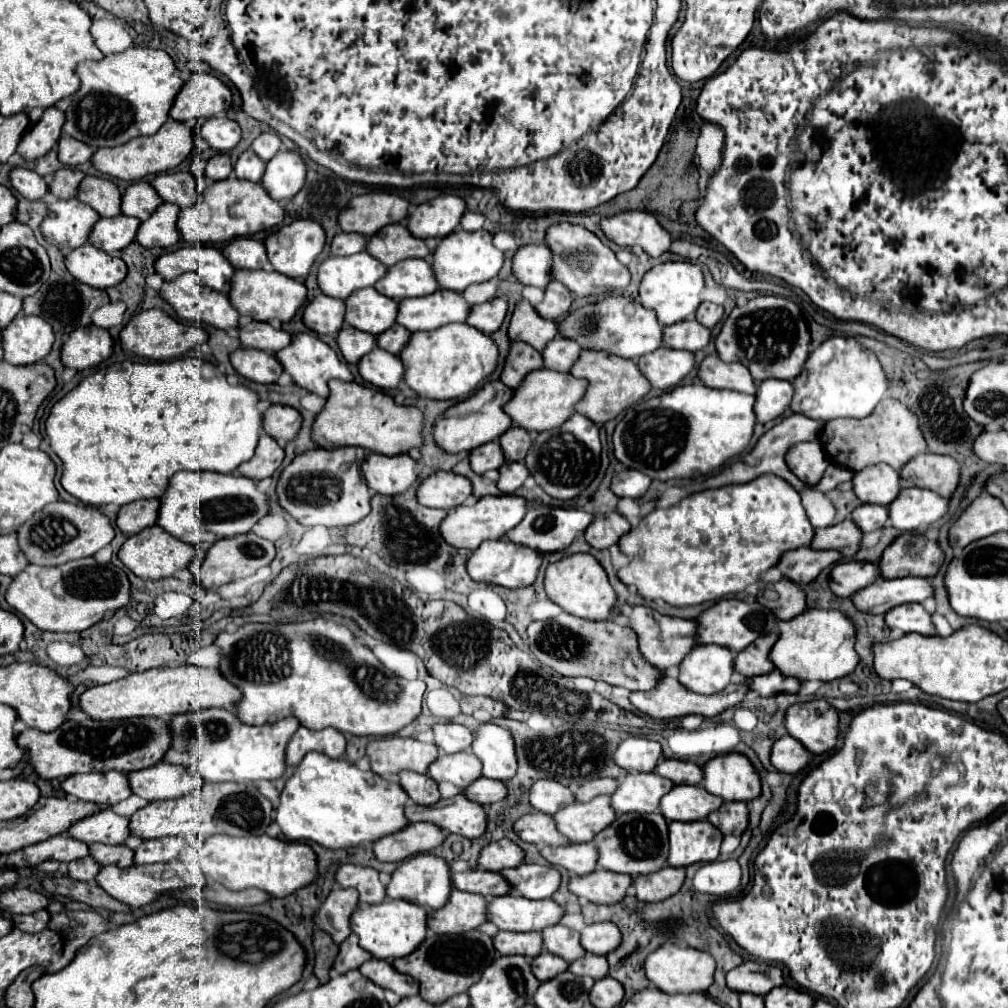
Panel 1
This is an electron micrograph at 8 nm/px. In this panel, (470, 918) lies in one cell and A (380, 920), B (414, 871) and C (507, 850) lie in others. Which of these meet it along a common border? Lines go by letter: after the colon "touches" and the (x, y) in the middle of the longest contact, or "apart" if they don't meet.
A: touches (426, 920)
B: touches (444, 904)
C: apart

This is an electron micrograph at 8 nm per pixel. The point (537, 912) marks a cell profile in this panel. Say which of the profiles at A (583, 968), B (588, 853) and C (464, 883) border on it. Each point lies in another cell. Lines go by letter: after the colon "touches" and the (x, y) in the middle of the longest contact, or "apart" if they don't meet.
A: apart
B: apart
C: touches (501, 895)

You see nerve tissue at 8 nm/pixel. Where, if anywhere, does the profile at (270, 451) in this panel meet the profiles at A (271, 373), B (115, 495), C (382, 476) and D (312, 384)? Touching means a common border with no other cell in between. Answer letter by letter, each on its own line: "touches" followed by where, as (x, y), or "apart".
A: apart
B: touches (253, 453)
C: apart
D: apart

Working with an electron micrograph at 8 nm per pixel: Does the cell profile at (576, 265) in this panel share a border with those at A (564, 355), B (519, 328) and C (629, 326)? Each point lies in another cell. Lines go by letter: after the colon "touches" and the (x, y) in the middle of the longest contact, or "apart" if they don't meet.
A: apart
B: apart
C: touches (608, 293)

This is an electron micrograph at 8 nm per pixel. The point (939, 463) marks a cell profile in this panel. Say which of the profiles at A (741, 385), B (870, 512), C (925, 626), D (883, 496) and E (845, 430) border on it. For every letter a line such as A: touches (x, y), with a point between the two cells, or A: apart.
A: apart
B: apart
C: apart
D: touches (901, 478)
E: touches (912, 458)

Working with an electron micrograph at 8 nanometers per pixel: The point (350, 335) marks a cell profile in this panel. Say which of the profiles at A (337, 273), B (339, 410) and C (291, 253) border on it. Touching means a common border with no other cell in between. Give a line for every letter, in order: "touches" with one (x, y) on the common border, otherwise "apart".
A: apart
B: apart
C: apart

